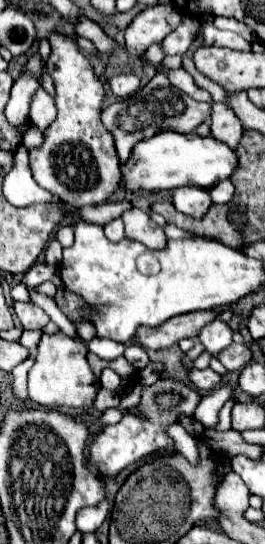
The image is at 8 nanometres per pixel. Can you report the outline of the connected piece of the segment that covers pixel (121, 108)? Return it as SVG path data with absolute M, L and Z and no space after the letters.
M158 72L142 90L138 90L136 94L132 94L130 98L126 98L122 102L116 102L116 104L110 104L108 108L104 108L102 122L116 140L116 150L118 150L120 162L126 162L130 156L130 150L136 142L140 142L144 138L152 138L154 134L162 132L162 130L174 130L180 134L188 134L202 122L210 120L210 116L212 116L212 104L192 100L186 92L172 86L168 82L168 78Z

